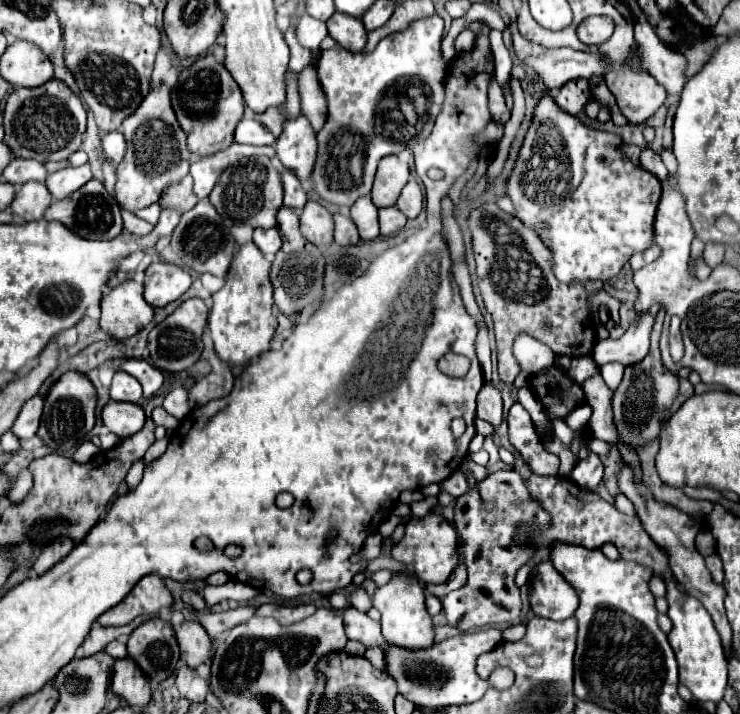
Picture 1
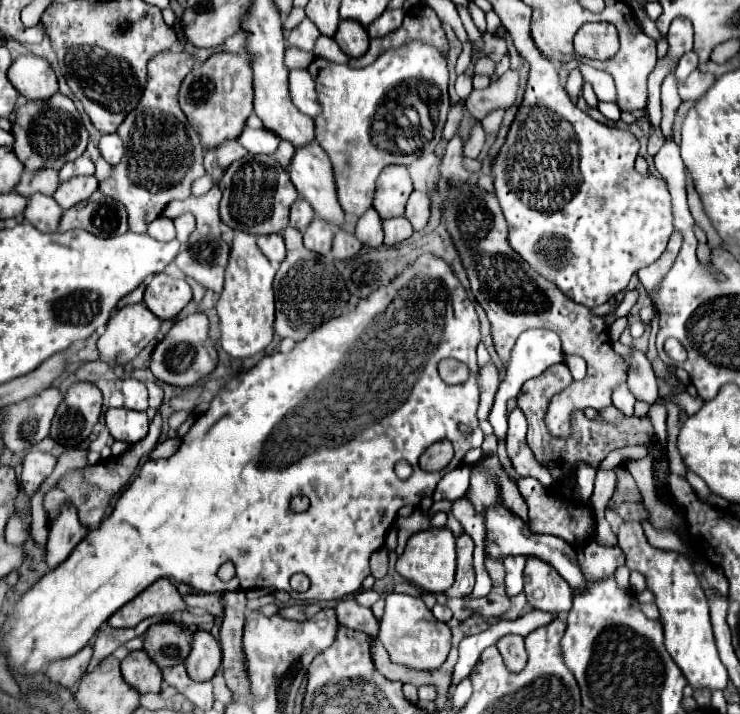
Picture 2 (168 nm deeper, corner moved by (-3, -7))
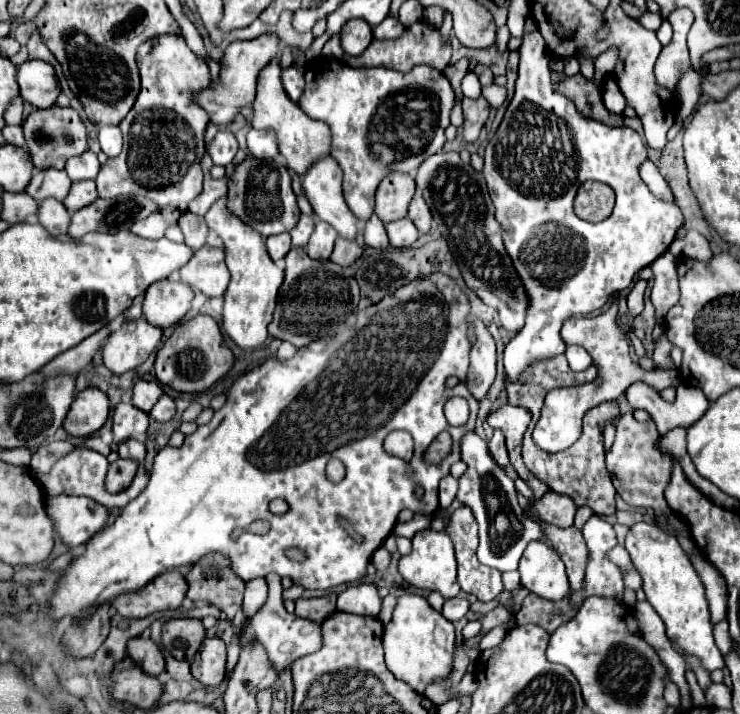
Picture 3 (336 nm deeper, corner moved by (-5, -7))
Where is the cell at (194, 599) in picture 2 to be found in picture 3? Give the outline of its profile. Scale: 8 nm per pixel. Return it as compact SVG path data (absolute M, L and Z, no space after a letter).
M213 553L193 563L191 571L187 573L187 581L187 597L191 601L209 601L217 605L229 619L235 619L243 603L245 581L231 571L225 555Z

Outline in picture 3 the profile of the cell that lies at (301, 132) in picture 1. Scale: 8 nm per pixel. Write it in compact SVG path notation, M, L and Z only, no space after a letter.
M331 157L319 159L303 177L303 189L315 215L329 223L339 237L357 237L357 217L349 211L341 191L341 169Z

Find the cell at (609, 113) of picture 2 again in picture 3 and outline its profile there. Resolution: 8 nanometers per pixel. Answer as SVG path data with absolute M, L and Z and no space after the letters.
M607 75L603 85L601 85L601 95L603 95L603 103L611 113L623 113L625 109L625 97L621 95L617 81L613 75Z

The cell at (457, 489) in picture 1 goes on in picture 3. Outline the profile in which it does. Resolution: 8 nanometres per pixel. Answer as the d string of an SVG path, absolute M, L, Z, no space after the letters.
M451 475L443 477L441 483L439 483L439 503L441 503L441 507L447 509L453 503L455 495L457 495L457 479L451 477Z

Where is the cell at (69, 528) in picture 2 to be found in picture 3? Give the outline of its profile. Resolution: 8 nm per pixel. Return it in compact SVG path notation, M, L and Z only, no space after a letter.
M63 493L47 497L45 509L55 521L59 537L69 547L87 543L105 527L105 521L109 517L109 509L101 503L89 497L71 497Z

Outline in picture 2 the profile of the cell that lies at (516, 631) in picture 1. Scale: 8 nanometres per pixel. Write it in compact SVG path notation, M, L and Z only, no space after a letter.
M519 635L501 637L497 643L497 649L503 655L505 665L509 665L509 667L521 667L527 661L525 643L523 643L523 637L519 637Z

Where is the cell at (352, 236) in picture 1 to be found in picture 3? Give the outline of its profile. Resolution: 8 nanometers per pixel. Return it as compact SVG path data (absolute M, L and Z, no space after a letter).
M337 239L333 255L331 255L331 261L341 265L341 267L349 267L349 265L353 265L361 257L361 253L363 253L363 249L355 241Z

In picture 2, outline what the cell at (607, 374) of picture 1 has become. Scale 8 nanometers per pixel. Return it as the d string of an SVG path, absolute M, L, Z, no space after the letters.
M621 383L619 387L615 387L613 391L613 405L627 417L633 415L633 405L635 405L635 395L631 395L627 383Z

